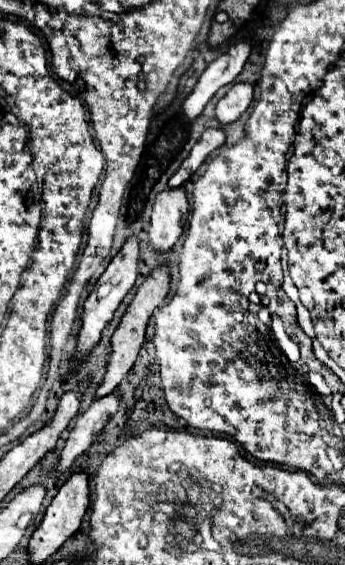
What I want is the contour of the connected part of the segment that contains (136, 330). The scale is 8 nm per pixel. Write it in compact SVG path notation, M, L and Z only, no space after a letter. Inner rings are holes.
M163 265L163 267L155 267L149 277L139 285L133 301L129 303L127 311L123 313L121 317L121 323L117 325L113 337L111 337L111 345L113 345L113 353L109 357L109 365L107 365L107 373L105 373L105 379L101 383L101 387L97 389L97 397L103 397L103 395L109 395L119 383L121 379L127 375L127 371L133 367L135 359L137 359L137 353L145 341L145 329L147 329L147 321L151 317L151 313L165 301L167 293L169 293L169 267Z

